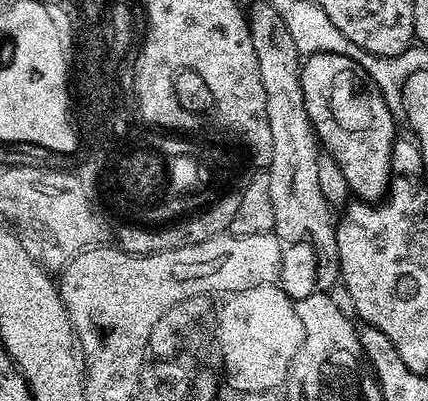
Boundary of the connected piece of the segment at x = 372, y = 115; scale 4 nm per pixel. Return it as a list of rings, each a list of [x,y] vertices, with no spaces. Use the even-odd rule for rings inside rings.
[[[341,53],[308,55],[302,65],[305,109],[320,144],[338,165],[352,193],[363,201],[382,200],[393,178],[391,145],[397,138],[397,121],[389,113],[389,105],[385,105],[383,92],[357,61]]]

